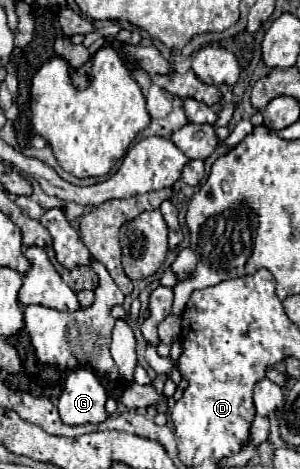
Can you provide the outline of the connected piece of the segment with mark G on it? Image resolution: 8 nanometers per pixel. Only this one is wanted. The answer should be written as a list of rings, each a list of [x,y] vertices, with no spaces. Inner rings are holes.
[[[76,368],[68,374],[58,400],[60,418],[68,424],[100,424],[106,420],[106,398],[96,374],[90,368]]]

